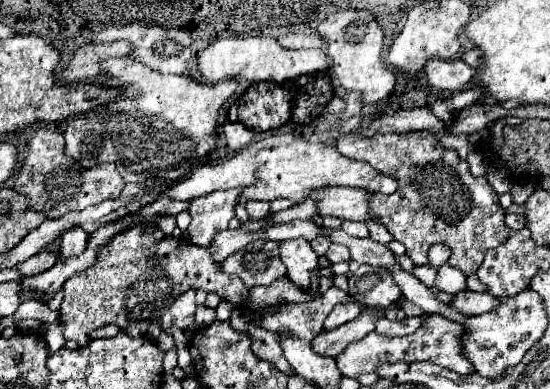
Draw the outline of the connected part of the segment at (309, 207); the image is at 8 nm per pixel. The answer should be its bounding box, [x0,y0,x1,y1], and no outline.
[269,200,317,224]

